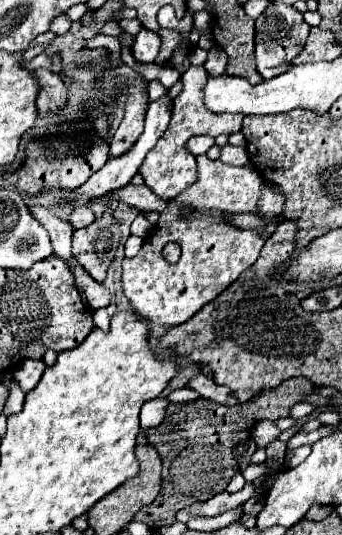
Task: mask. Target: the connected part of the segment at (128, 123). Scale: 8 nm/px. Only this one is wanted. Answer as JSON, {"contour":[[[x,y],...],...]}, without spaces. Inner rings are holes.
{"contour":[[[139,80],[127,82],[127,102],[125,102],[125,116],[113,136],[109,156],[125,154],[141,136],[145,124],[145,110],[149,104],[147,88]]]}

